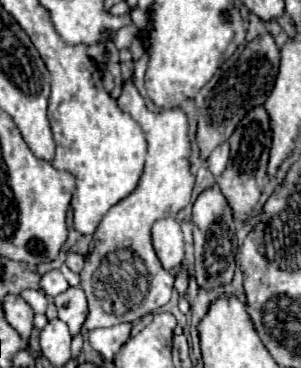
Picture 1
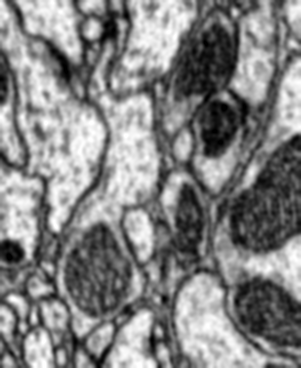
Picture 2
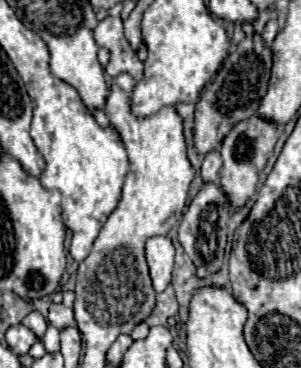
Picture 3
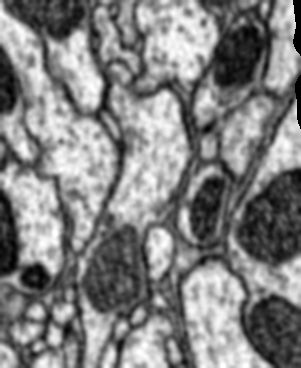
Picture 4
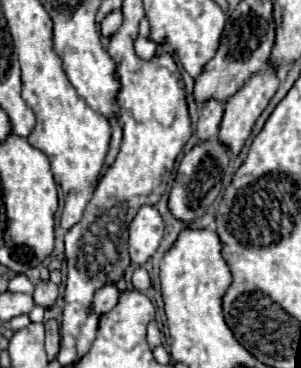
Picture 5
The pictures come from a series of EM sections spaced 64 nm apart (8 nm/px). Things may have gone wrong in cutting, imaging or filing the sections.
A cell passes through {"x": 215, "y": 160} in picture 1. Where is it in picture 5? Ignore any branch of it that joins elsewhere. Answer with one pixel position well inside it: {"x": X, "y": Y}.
{"x": 209, "y": 124}

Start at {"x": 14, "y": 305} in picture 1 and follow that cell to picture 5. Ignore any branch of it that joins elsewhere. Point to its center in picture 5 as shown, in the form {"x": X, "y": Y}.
{"x": 8, "y": 306}

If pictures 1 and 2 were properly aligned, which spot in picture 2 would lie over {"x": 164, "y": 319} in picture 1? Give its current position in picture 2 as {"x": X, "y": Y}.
{"x": 143, "y": 318}

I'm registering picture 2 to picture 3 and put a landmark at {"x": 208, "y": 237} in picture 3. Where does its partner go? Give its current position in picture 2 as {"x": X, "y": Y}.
{"x": 189, "y": 208}

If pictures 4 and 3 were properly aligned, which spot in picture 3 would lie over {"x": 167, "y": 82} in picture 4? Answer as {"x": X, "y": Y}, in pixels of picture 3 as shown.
{"x": 173, "y": 93}

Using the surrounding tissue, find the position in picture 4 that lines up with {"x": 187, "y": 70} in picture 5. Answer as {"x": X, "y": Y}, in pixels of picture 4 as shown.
{"x": 187, "y": 85}

